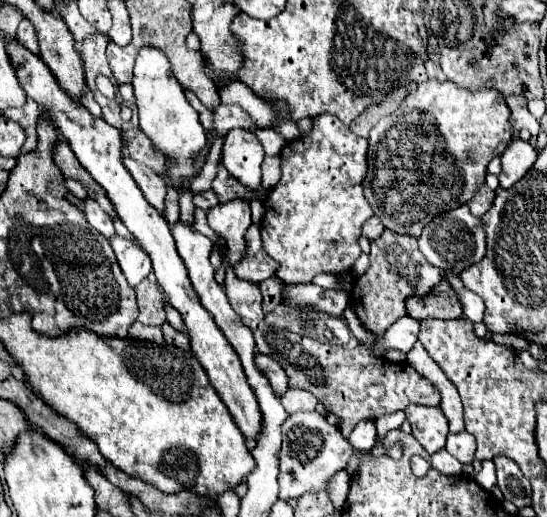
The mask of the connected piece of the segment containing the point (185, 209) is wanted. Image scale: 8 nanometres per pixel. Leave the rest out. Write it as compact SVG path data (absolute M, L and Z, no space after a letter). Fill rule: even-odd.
M184 190L180 196L180 220L190 222L194 220L194 202L192 202L192 192Z

